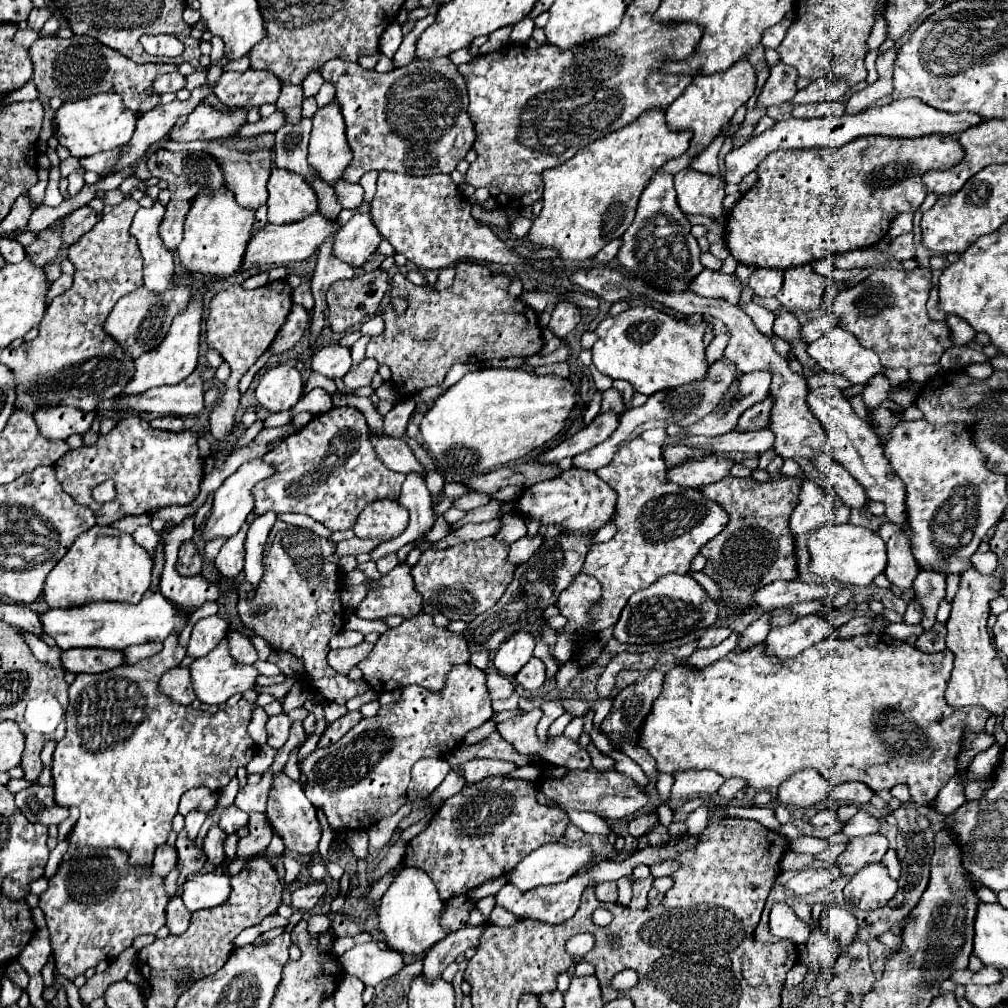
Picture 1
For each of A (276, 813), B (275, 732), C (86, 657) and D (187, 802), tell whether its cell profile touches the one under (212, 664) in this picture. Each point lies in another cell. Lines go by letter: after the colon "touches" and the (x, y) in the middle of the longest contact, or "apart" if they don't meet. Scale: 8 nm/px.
A: apart
B: apart
C: apart
D: apart

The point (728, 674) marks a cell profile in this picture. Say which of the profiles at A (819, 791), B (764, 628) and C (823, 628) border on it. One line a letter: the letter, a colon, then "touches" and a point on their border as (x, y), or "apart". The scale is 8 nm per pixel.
A: touches (804, 769)
B: touches (749, 646)
C: touches (793, 656)

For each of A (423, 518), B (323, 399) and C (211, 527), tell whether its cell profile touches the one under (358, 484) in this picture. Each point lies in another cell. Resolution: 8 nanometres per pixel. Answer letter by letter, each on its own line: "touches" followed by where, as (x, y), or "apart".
A: touches (401, 486)
B: touches (325, 412)
C: touches (261, 480)

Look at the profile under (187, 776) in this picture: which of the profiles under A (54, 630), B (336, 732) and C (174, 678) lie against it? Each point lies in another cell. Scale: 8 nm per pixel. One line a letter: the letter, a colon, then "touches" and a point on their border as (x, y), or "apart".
A: touches (170, 634)
B: apart
C: touches (165, 694)

